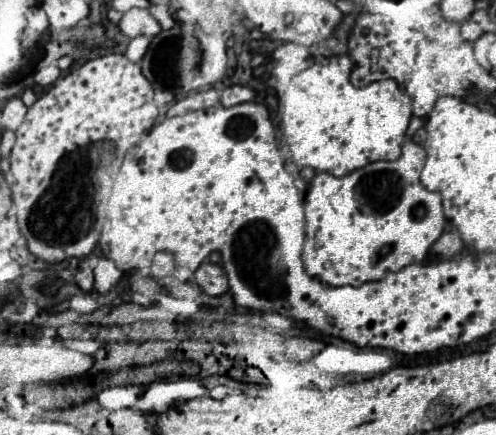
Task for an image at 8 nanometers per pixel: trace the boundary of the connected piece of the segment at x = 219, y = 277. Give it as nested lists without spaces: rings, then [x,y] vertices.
[[[206,262],[194,272],[194,276],[196,276],[196,282],[204,288],[204,292],[208,296],[222,296],[230,290],[228,288],[228,276],[222,270],[222,266]]]

